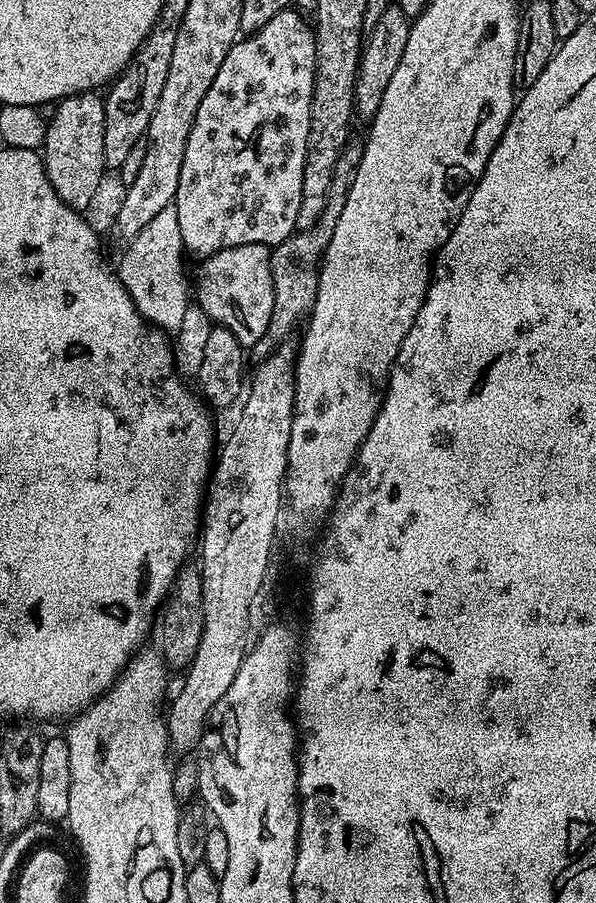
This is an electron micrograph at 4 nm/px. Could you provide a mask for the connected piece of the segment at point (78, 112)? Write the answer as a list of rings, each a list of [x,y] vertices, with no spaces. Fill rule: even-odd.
[[[94,92],[64,97],[47,121],[42,145],[44,172],[64,204],[82,212],[89,206],[100,178],[105,174],[105,110],[103,99]]]

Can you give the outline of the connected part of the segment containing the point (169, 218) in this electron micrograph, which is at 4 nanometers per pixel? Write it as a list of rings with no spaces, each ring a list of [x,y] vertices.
[[[175,207],[161,210],[155,218],[150,218],[140,233],[127,241],[125,248],[128,249],[120,260],[120,268],[118,264],[118,275],[134,306],[149,325],[176,330],[190,303],[190,276],[184,273],[186,253]]]

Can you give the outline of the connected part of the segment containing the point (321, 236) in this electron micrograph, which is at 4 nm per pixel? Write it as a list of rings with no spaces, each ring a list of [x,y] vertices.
[[[349,139],[344,149],[338,154],[338,162],[334,166],[334,178],[330,182],[326,210],[322,210],[318,222],[314,226],[293,232],[288,239],[271,249],[270,274],[274,278],[274,310],[270,310],[268,333],[257,344],[251,345],[251,355],[253,352],[257,361],[264,360],[270,353],[275,352],[276,347],[285,343],[291,337],[288,335],[296,327],[299,329],[302,321],[311,313],[318,294],[320,264],[324,261],[324,251],[326,246],[330,246],[330,238],[334,238],[334,226],[338,226],[338,218],[342,218],[342,210],[346,206],[350,186],[354,186],[354,178],[358,174],[363,153],[364,140]]]

